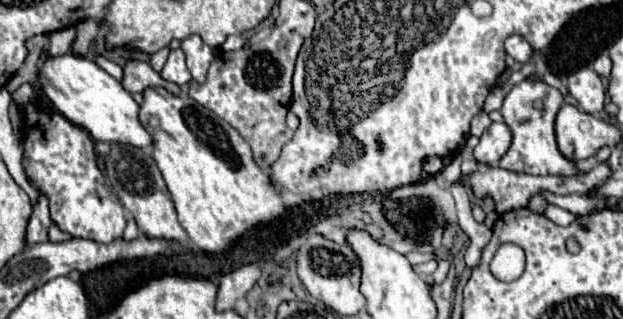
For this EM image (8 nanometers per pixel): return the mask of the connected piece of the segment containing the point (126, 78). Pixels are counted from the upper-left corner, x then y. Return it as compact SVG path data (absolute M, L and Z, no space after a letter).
M128 59L126 65L122 67L124 75L122 75L122 87L128 91L128 93L140 93L144 91L146 87L156 87L156 85L162 85L166 87L170 93L178 95L180 93L180 87L176 83L168 83L160 77L160 73L156 73L150 63L146 61L136 61L136 59Z

